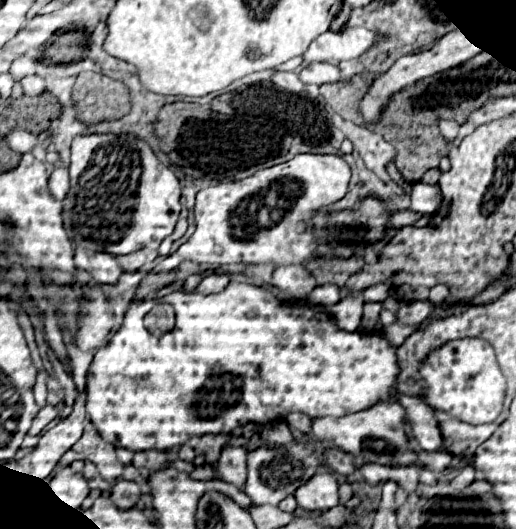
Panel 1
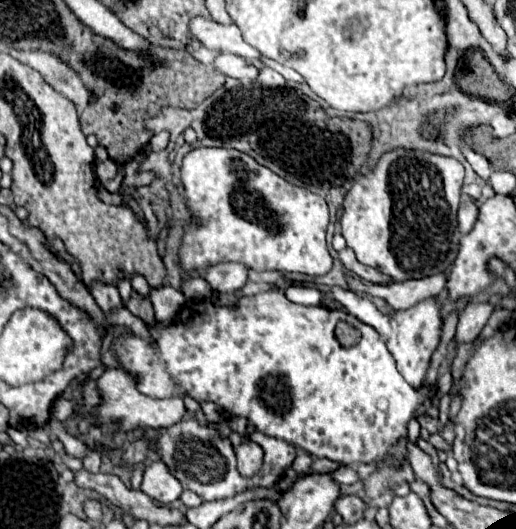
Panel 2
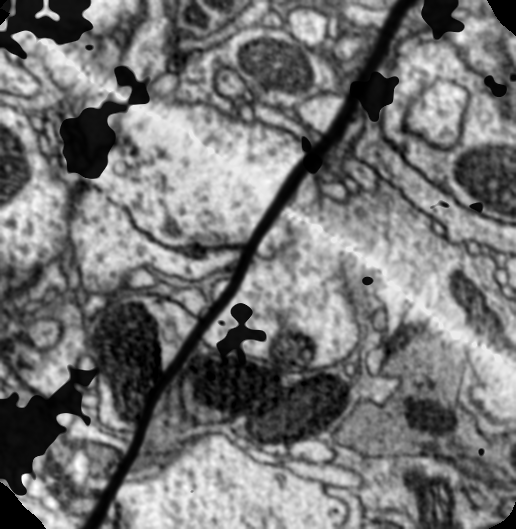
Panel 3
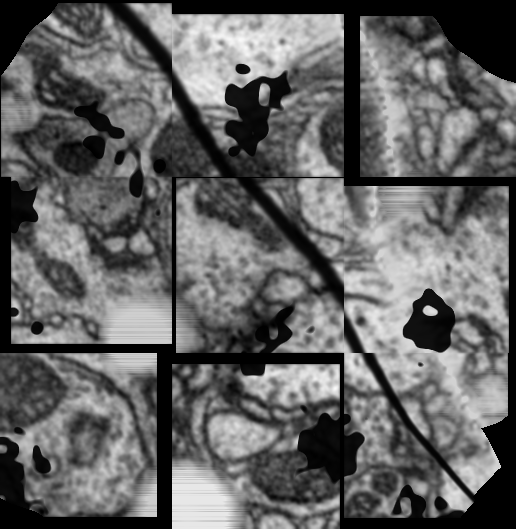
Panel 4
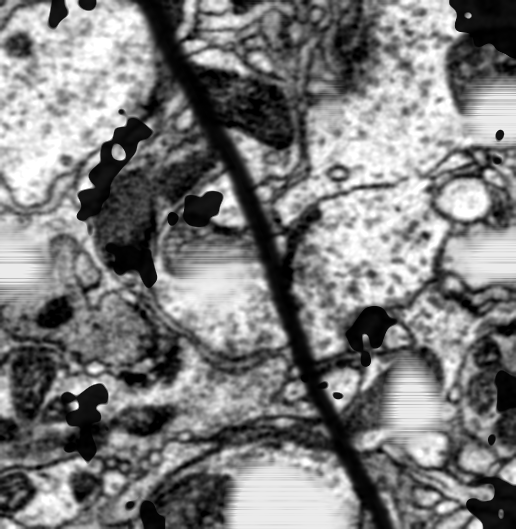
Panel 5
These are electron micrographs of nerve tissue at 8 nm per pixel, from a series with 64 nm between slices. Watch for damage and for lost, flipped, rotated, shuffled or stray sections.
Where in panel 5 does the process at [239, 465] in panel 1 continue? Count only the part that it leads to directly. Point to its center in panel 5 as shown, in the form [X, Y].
[392, 335]

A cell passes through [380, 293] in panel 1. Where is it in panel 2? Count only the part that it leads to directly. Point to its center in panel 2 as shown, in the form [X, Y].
[138, 283]

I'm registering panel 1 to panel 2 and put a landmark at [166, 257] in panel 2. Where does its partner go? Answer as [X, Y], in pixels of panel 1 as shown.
[349, 271]

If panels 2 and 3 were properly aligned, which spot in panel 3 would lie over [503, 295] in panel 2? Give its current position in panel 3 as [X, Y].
[29, 303]

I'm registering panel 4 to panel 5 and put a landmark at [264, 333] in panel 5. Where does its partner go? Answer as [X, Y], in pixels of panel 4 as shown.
[210, 312]

